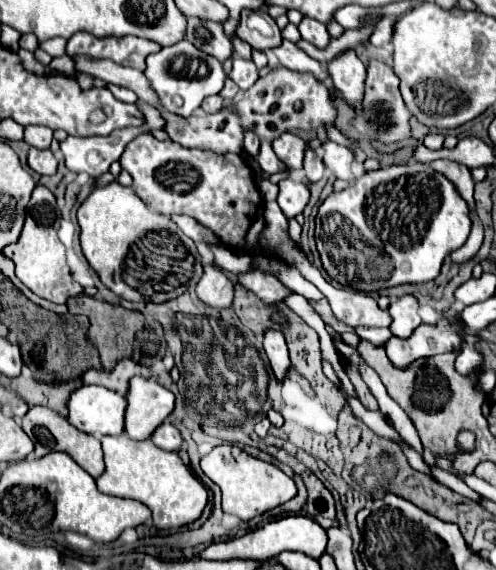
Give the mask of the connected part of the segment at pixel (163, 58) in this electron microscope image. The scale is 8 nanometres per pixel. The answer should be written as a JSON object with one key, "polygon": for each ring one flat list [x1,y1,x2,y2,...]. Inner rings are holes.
{"polygon":[[181,40,179,44,167,46,157,54,149,54,145,76,149,78,151,86,157,90,165,108,173,110,175,114,193,114,201,106,203,98,211,94,219,94,219,90,227,80,223,64,217,58,195,48,189,40],[177,98,183,100,179,108,177,108]]}

